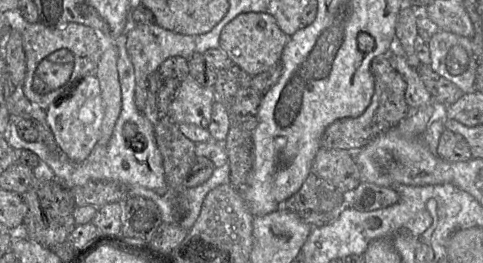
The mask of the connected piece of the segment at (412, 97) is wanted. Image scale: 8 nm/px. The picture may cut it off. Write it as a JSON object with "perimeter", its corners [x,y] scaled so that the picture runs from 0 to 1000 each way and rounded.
{"perimeter":[[[805,205],[805,228],[843,319],[839,380],[849,418],[896,388],[894,365],[867,293],[863,262],[847,247],[839,213],[832,205]]]}

